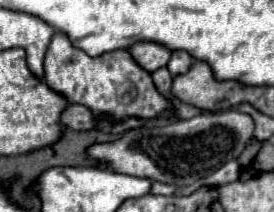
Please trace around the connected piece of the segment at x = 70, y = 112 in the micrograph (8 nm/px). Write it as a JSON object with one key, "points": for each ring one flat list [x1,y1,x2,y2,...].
{"points":[[68,105,64,109,64,113,60,115,60,123,64,127,68,127,68,129,86,131,86,129,94,129,96,127,96,117,84,105]]}

